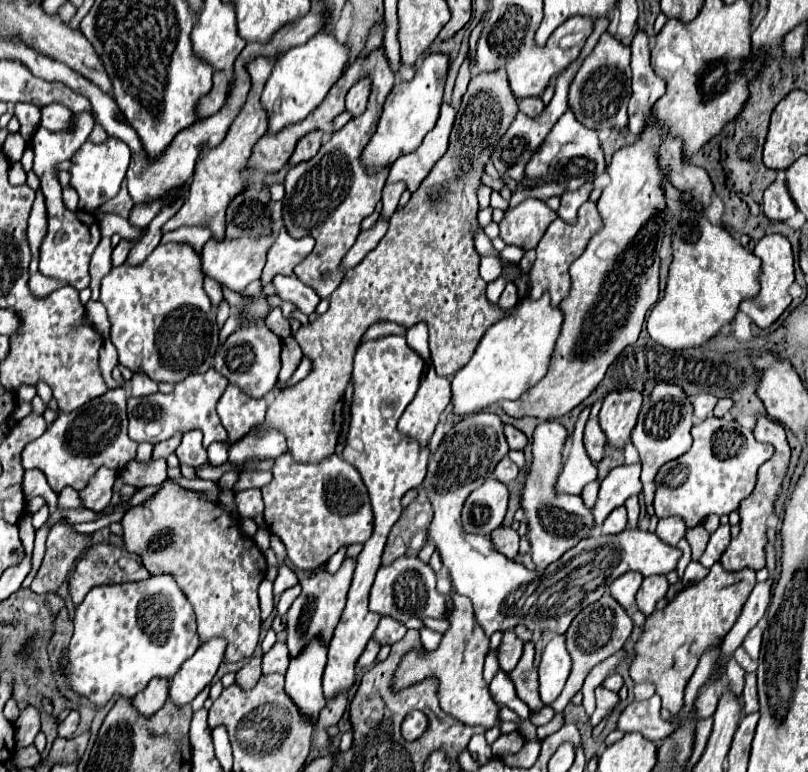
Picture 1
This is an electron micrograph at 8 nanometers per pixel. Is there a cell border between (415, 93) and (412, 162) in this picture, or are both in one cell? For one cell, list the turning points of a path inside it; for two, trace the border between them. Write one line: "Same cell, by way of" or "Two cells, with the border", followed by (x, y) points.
Two cells, with the border (388, 167), (401, 155), (416, 151), (421, 146), (425, 135), (432, 131), (433, 127), (437, 124), (442, 103)

